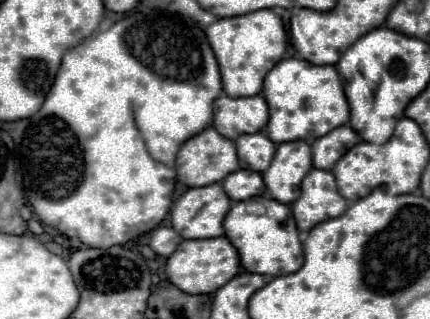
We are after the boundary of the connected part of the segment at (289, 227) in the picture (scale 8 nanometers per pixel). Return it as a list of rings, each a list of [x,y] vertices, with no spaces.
[[[252,197],[248,201],[234,203],[224,219],[224,231],[230,243],[236,247],[240,263],[248,273],[278,277],[298,271],[304,263],[302,243],[292,211],[280,201],[274,201],[270,197]]]

